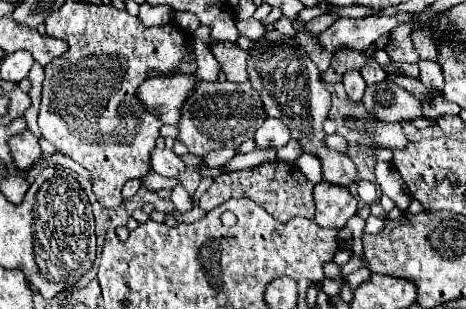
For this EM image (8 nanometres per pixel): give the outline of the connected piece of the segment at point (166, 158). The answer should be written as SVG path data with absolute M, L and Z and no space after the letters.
M156 148L150 158L150 164L156 174L168 176L168 178L180 178L186 172L186 164L180 160L180 156L176 156L168 148L164 148L164 150Z

